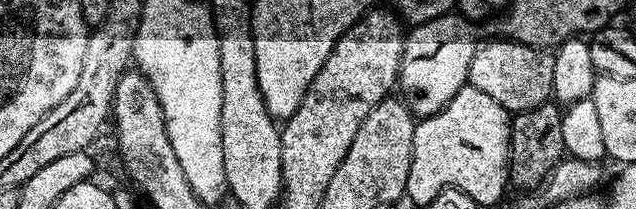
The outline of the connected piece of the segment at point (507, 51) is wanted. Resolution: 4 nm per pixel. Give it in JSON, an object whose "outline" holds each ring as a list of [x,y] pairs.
{"outline":[[[495,39],[477,44],[476,54],[470,59],[468,84],[486,91],[494,103],[498,103],[509,114],[515,115],[538,107],[553,96],[551,83],[554,76],[554,57],[551,52],[535,45],[523,45],[520,41]]]}

